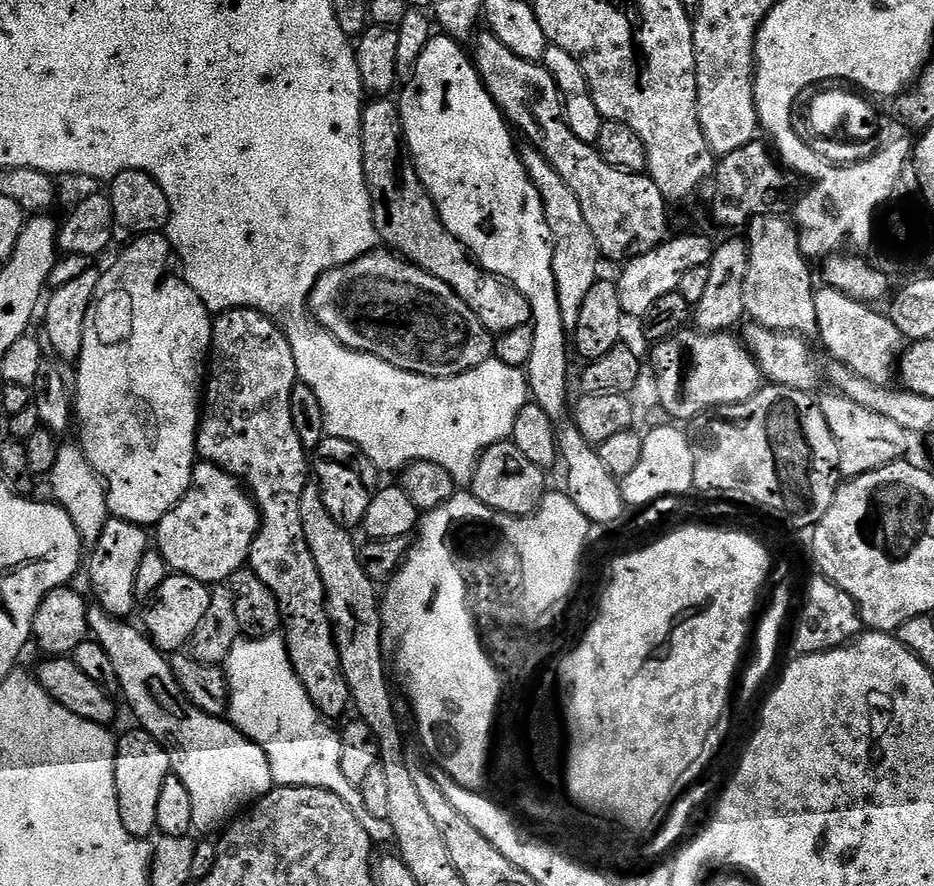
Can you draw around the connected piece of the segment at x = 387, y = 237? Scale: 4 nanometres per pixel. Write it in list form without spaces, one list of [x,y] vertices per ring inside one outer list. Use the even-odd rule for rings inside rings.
[[[376,98],[365,103],[362,114],[362,162],[364,163],[364,177],[368,183],[368,193],[372,199],[372,217],[376,227],[376,235],[384,240],[389,249],[398,256],[412,261],[422,270],[442,278],[446,286],[450,286],[478,314],[482,326],[493,334],[508,332],[504,337],[497,339],[494,344],[495,359],[506,362],[506,366],[524,368],[530,362],[530,354],[534,354],[534,330],[532,329],[532,307],[530,302],[516,288],[516,285],[499,277],[493,272],[488,272],[480,267],[475,259],[470,258],[470,253],[464,243],[442,222],[436,209],[436,203],[428,196],[424,184],[418,178],[416,165],[408,152],[408,141],[404,138],[404,127],[400,121],[400,105],[392,98]]]

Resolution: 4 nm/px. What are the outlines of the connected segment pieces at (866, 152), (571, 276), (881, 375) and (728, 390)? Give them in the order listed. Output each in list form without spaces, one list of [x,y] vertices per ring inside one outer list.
[[[826,90],[818,93],[812,100],[813,93],[806,91],[796,101],[792,112],[792,129],[800,140],[811,146],[816,155],[825,158],[832,164],[856,163],[867,160],[876,151],[875,145],[864,144],[874,139],[880,130],[880,116],[875,106],[863,95],[856,96],[846,90]]]
[[[535,150],[525,151],[522,156],[524,168],[528,171],[528,177],[538,190],[538,198],[542,198],[542,206],[546,214],[546,226],[550,226],[552,246],[554,248],[554,276],[558,300],[562,310],[565,328],[575,329],[582,310],[582,302],[586,302],[586,294],[595,286],[596,281],[601,279],[600,264],[602,257],[598,241],[594,233],[590,231],[590,225],[582,214],[582,205],[578,198],[574,198],[574,190],[562,182],[558,170],[548,161],[541,152]]]
[[[824,286],[815,293],[815,313],[818,315],[819,324],[818,336],[830,350],[832,358],[847,365],[852,372],[858,373],[867,381],[887,385],[891,381],[889,380],[891,376],[893,379],[894,367],[904,346],[904,337],[889,315],[880,314],[876,310],[871,305],[863,304],[860,300],[842,294],[837,288]]]
[[[685,330],[659,341],[651,349],[650,367],[657,375],[660,406],[672,415],[673,421],[691,422],[696,416],[710,412],[714,408],[723,408],[725,404],[746,402],[762,387],[762,373],[755,358],[748,353],[739,339],[728,332],[701,332]]]

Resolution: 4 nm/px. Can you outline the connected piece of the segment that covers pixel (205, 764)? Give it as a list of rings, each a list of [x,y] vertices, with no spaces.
[[[99,606],[91,609],[91,631],[97,642],[110,654],[114,666],[118,666],[120,692],[128,699],[128,704],[136,715],[135,723],[145,732],[149,732],[169,752],[172,756],[174,775],[182,778],[186,790],[190,790],[190,802],[194,806],[193,829],[197,833],[204,832],[200,834],[208,834],[211,828],[223,829],[245,809],[272,791],[274,783],[267,754],[249,736],[245,736],[235,724],[198,710],[198,706],[194,706],[194,702],[186,698],[182,686],[178,686],[178,678],[174,674],[169,657],[161,652],[137,625],[136,629],[134,625],[128,623],[132,622],[125,622],[108,612],[103,612]]]

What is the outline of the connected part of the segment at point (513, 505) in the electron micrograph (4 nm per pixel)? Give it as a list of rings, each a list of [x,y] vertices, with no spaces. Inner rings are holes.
[[[506,439],[482,453],[472,475],[470,491],[483,504],[502,514],[530,516],[544,503],[544,476],[545,469],[534,466],[534,462],[530,462],[530,458],[526,458],[526,454],[522,454],[522,450],[518,450],[518,446],[511,439]]]

